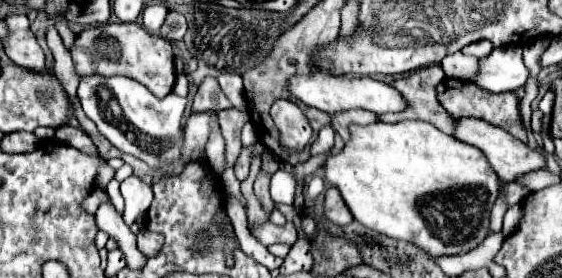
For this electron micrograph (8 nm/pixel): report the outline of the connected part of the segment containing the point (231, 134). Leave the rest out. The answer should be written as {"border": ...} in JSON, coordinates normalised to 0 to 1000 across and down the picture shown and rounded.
{"border":[[[406,388],[406,396],[391,396],[388,403],[391,424],[391,460],[395,460],[395,489],[402,504],[402,547],[399,547],[399,604],[409,604],[420,590],[427,540],[431,540],[431,511],[427,511],[427,475],[431,453],[441,439],[441,410]]]}

